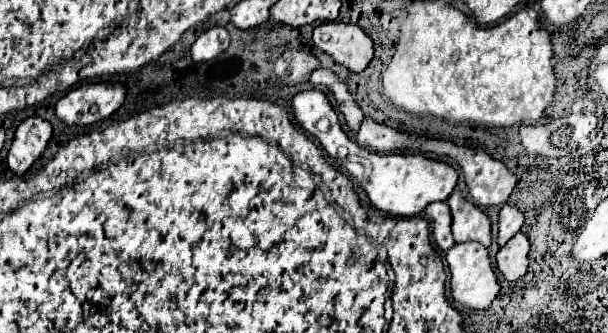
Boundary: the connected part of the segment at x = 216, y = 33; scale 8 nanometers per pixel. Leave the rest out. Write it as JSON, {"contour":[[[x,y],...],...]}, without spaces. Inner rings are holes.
{"contour":[[[221,26],[205,30],[191,46],[191,56],[195,62],[207,62],[217,58],[229,46],[229,32]]]}

